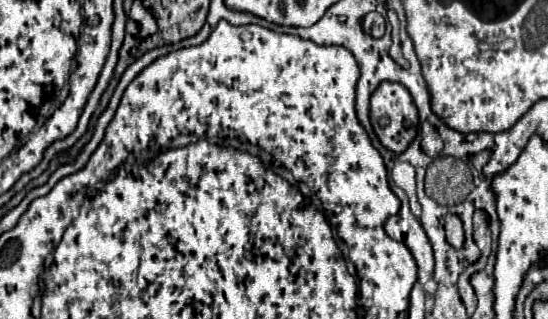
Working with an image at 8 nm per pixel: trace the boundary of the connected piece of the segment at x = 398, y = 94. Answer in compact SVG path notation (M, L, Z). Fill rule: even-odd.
M383 81L375 93L371 95L371 123L373 123L373 129L377 133L377 137L381 139L381 143L393 151L393 153L403 153L411 141L417 137L417 131L419 131L419 115L417 115L417 107L409 95L409 91L401 85L401 83L389 83L389 81ZM385 117L389 123L385 127L379 125L379 119Z

